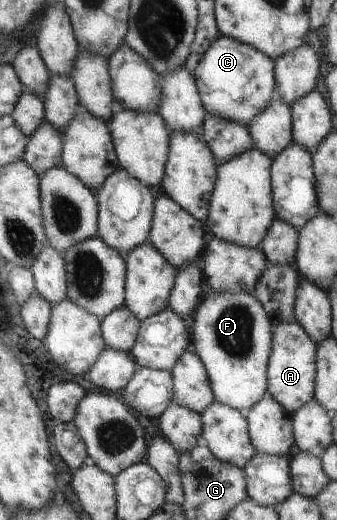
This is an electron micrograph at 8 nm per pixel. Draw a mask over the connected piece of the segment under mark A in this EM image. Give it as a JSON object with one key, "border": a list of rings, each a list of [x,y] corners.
{"border":[[[295,319],[274,328],[272,351],[267,363],[267,392],[293,414],[315,397],[317,345]]]}

